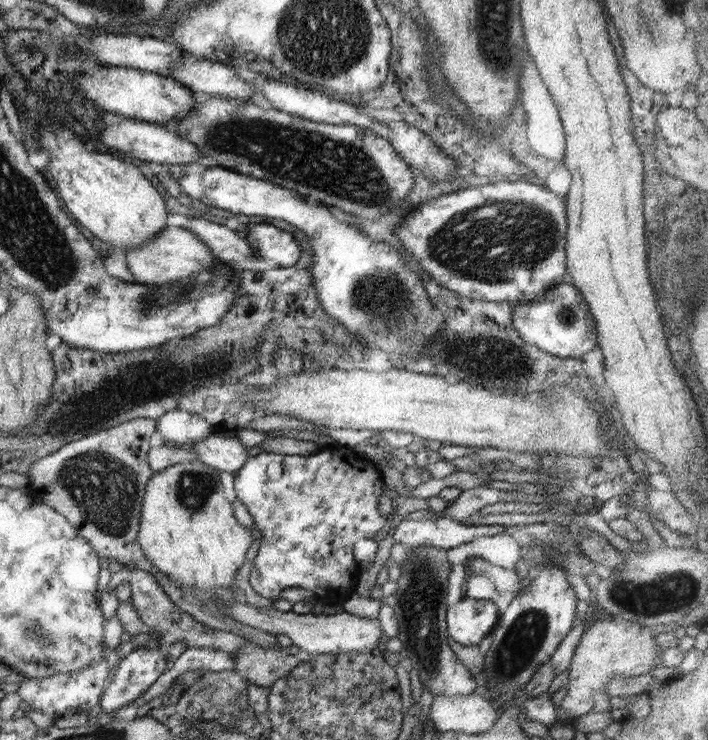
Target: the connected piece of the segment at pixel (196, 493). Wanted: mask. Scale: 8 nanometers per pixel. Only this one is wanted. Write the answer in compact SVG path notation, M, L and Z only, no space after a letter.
M193 461L190 463L178 464L175 466L167 467L166 470L156 472L155 476L147 483L146 492L144 494L144 501L142 504L141 518L138 530L138 542L146 554L146 558L165 576L169 577L176 585L182 587L188 587L192 589L192 592L202 600L206 606L215 608L214 602L231 602L236 601L233 598L233 592L241 592L236 586L236 572L241 566L244 566L246 560L246 552L248 548L252 546L252 531L250 529L243 528L240 522L234 517L233 507L230 502L224 497L224 490L222 483L222 477L220 472L214 468L207 466L199 461Z

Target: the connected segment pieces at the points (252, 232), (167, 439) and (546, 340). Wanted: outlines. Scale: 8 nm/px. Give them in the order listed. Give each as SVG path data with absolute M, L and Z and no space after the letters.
M262 220L250 224L250 228L246 226L245 231L246 241L259 253L258 257L275 260L282 268L294 266L300 260L302 248L292 233Z
M180 408L162 414L157 422L164 443L172 447L194 444L213 434L214 427L204 418Z
M558 283L542 294L542 298L517 301L512 307L512 324L518 336L544 352L560 358L580 359L598 347L594 317L590 316L590 309L582 300L582 291L572 283Z

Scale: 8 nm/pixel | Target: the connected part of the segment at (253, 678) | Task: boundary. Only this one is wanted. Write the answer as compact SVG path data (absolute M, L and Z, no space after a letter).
M246 642L240 652L233 657L236 664L232 670L246 673L246 680L258 686L271 687L274 682L290 674L294 666L303 662L296 654L289 654L284 648L262 647L254 642Z

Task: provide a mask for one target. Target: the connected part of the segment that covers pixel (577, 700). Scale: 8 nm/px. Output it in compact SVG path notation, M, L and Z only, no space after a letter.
M611 617L601 618L592 626L580 631L578 646L567 668L569 684L566 699L560 702L560 708L568 712L573 719L572 723L582 714L613 710L610 704L611 696L604 690L606 684L614 678L642 676L662 665L664 648L656 643L657 637L652 634L651 627Z

